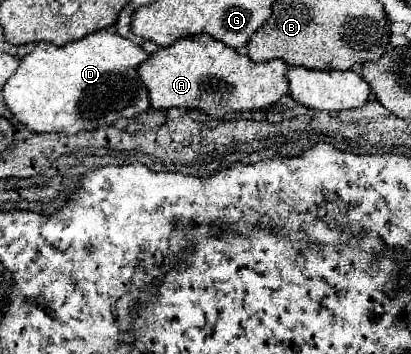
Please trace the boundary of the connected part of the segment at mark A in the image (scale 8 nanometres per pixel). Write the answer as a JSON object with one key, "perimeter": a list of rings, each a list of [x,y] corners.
{"perimeter":[[[210,35],[182,37],[170,47],[158,49],[140,65],[140,79],[150,91],[154,109],[198,109],[208,117],[222,119],[228,113],[262,111],[288,95],[288,65],[282,59],[254,63],[248,55],[226,47]]]}

